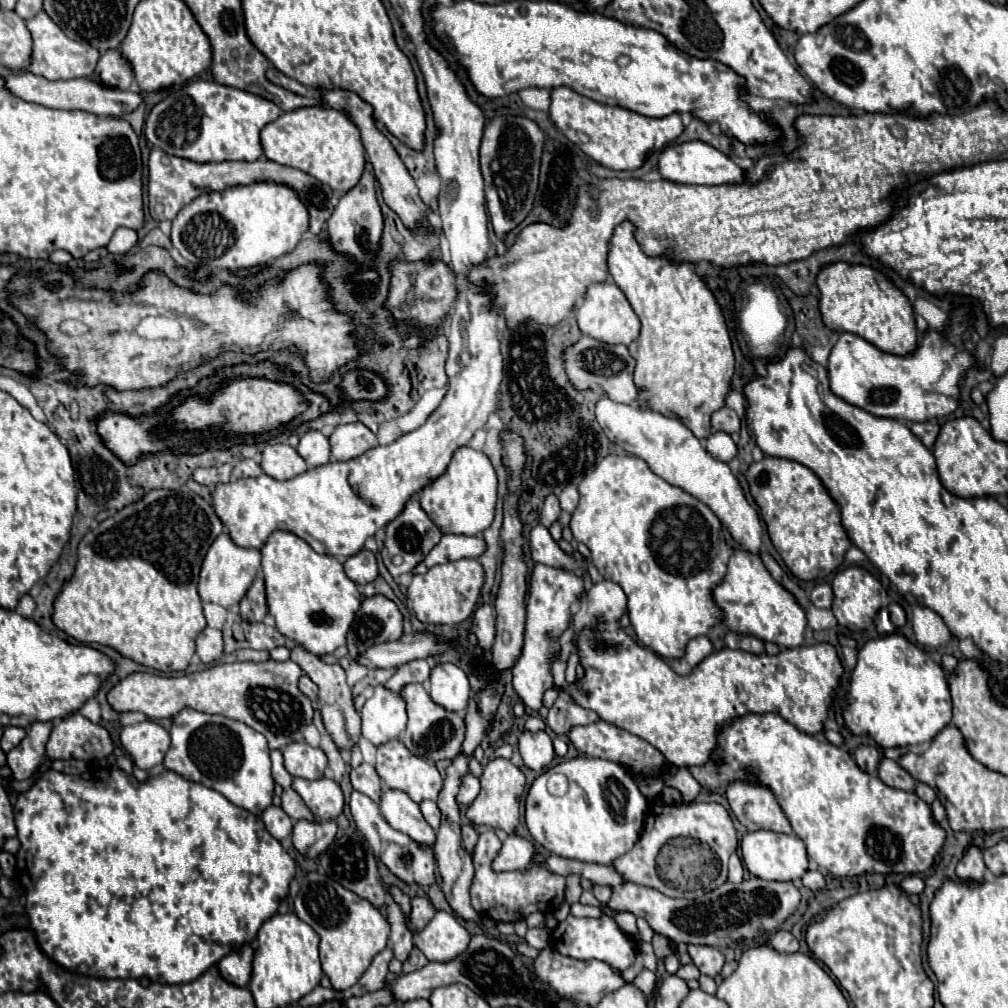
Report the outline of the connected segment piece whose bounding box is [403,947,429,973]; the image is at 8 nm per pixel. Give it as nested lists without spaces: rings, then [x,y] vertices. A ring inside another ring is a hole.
[[[415,947],[415,949],[411,951],[411,957],[403,963],[403,973],[413,973],[415,969],[423,969],[427,963],[429,963],[427,957]]]

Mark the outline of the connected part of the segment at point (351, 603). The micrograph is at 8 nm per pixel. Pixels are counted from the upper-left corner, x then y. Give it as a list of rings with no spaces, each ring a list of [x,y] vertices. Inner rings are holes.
[[[273,531],[261,553],[267,609],[275,619],[277,631],[313,655],[327,655],[345,645],[345,635],[359,611],[361,595],[357,585],[343,573],[337,557],[315,553],[301,537],[289,531]]]

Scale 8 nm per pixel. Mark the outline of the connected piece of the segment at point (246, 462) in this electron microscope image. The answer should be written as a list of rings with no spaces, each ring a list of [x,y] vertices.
[[[241,459],[235,465],[235,469],[233,469],[233,475],[235,477],[257,477],[261,473],[263,473],[261,465],[257,461],[253,461],[253,459]]]

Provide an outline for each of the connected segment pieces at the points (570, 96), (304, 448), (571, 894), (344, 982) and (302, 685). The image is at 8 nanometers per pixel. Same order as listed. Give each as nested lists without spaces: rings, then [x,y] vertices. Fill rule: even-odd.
[[[569,87],[551,89],[549,117],[571,143],[581,147],[585,155],[617,171],[639,169],[649,151],[663,149],[667,143],[675,141],[683,133],[683,123],[681,123],[679,113],[653,119],[653,117],[645,117],[623,107],[609,107],[609,105],[597,103],[589,97],[583,97],[571,91]],[[581,133],[585,133],[587,137],[581,137]]]
[[[307,431],[305,435],[299,437],[297,445],[299,455],[307,461],[309,467],[319,467],[331,461],[331,449],[329,449],[329,439],[323,437],[321,431]]]
[[[570,874],[566,877],[565,899],[568,903],[578,902],[582,894],[580,877],[576,874]]]
[[[317,871],[305,873],[301,879],[299,893],[295,897],[295,913],[321,937],[319,951],[323,973],[329,977],[335,991],[353,987],[365,973],[367,965],[371,965],[373,957],[385,949],[389,939],[389,923],[379,909]]]
[[[305,673],[299,679],[299,689],[313,701],[313,705],[317,705],[317,685]]]

